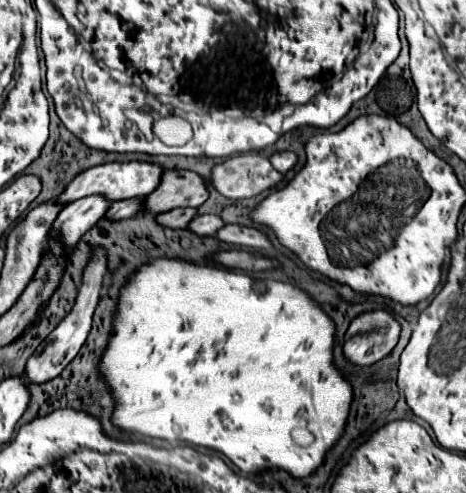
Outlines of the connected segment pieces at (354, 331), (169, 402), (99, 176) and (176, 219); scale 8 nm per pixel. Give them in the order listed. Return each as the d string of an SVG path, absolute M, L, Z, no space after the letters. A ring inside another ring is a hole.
M371 311L363 313L351 321L345 343L343 357L359 367L369 367L381 361L399 339L399 323L387 311Z
M159 259L151 265L143 265L135 275L131 275L129 285L121 291L121 301L117 307L113 333L109 337L109 345L103 353L103 361L99 363L99 371L107 379L111 393L115 397L115 415L113 423L121 429L143 433L149 437L167 441L175 447L189 444L194 447L209 447L225 457L229 457L241 471L255 473L267 467L279 467L293 477L311 475L325 459L329 447L337 443L343 433L349 405L351 405L351 385L345 377L339 377L339 371L333 367L333 321L325 315L325 311L299 287L281 283L281 281L255 281L239 271L229 271L219 265L203 263L187 263L181 259Z
M131 161L131 163L107 163L107 165L97 165L91 167L83 173L79 173L79 177L75 177L67 189L55 199L57 205L67 207L73 201L79 201L83 197L89 195L103 195L107 197L107 201L121 201L121 199L141 199L147 197L147 193L151 193L151 189L155 189L159 185L163 169L159 165L153 163L141 163L141 161Z
M185 207L185 209L171 209L165 213L159 213L155 217L155 221L159 221L159 225L167 225L169 229L185 229L189 225L189 221L195 217L195 209Z

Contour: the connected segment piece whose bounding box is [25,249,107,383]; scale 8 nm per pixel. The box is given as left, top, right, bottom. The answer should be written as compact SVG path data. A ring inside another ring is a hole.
M95 249L95 255L91 257L85 273L83 273L83 283L79 287L79 295L77 295L77 301L75 301L71 313L59 323L59 327L53 329L53 333L47 337L47 341L43 341L43 347L39 347L31 355L31 359L27 361L27 367L25 367L27 381L31 381L31 383L47 383L47 381L55 379L75 359L75 355L79 353L81 345L85 343L85 339L89 335L91 317L93 317L93 311L97 307L97 301L99 301L101 281L103 281L103 275L105 273L107 273L105 253L103 253L103 249Z

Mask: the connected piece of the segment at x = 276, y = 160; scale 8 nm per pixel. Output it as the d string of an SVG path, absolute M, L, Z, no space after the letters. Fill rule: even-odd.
M285 151L285 153L273 153L273 155L269 157L269 161L271 161L271 165L273 165L279 173L285 173L285 171L289 171L289 169L295 165L297 155L295 155L295 153L289 153L289 151Z

